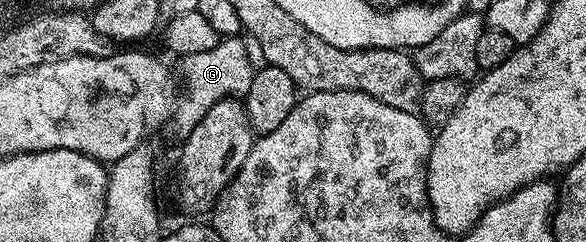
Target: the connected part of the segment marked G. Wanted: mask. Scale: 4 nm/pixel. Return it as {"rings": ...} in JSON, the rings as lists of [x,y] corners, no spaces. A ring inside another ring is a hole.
{"rings":[[[239,36],[221,39],[210,51],[198,51],[198,55],[183,58],[184,98],[175,102],[170,113],[170,126],[180,139],[187,137],[197,123],[214,107],[214,103],[239,98],[247,94],[254,66],[247,57],[247,47]]]}

